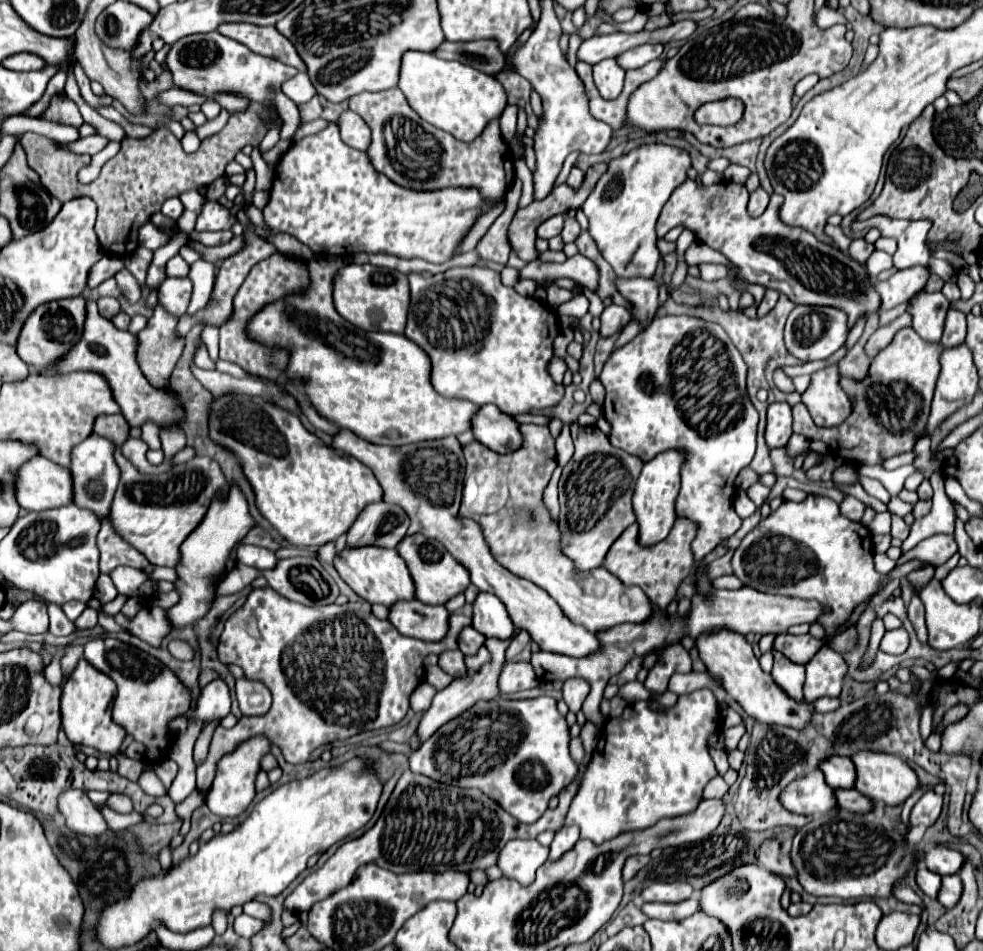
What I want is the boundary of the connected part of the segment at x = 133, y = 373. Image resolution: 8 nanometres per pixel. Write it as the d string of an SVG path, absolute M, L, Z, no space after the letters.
M92 298L86 300L86 322L78 344L74 344L62 358L58 358L48 370L42 370L40 374L64 376L70 372L96 372L104 376L112 390L112 398L118 402L122 416L128 420L130 426L142 426L144 418L156 420L158 426L168 426L176 422L180 424L184 420L182 408L178 406L174 394L148 386L148 380L140 374L140 366L136 366L136 336L128 330L118 330L108 318L100 316L96 300Z

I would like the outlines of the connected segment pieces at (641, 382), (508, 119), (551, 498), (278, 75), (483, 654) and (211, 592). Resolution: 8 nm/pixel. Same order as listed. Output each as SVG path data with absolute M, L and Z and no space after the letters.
M658 316L632 342L610 354L600 380L606 386L604 418L610 424L608 438L612 446L626 450L642 462L648 462L666 450L682 452L684 462L680 470L676 516L688 518L698 526L692 552L694 560L704 558L742 524L734 512L734 498L738 492L734 480L738 472L752 462L756 450L758 412L746 392L746 364L740 352L716 322L704 322L690 316Z
M507 104L499 118L500 129L504 139L510 144L516 159L521 158L524 154L519 146L515 135L517 130L518 107Z
M560 468L554 470L544 494L542 494L542 502L546 504L546 510L550 514L552 520L558 518L558 510L560 510L560 504L558 504L558 480L560 480Z
M218 32L192 34L188 38L180 38L178 42L174 42L170 46L170 50L166 54L166 64L172 72L174 84L178 88L192 90L192 92L204 94L208 98L212 98L216 92L234 92L234 94L246 96L254 102L270 98L284 122L282 132L280 132L282 140L288 140L300 124L298 106L294 102L288 102L288 98L284 98L284 94L280 90L282 82L296 76L298 70L282 64L280 60L256 56L244 44L240 44L236 40L230 40Z
M482 646L474 656L464 656L464 664L468 668L468 672L472 670L478 670L484 662L488 662L488 650Z
M230 486L228 498L216 498L212 502L200 526L182 544L182 560L180 560L180 566L176 568L180 578L176 582L176 590L180 592L182 600L168 610L168 616L174 628L184 628L186 624L194 624L196 620L206 616L210 604L216 598L216 584L212 580L222 574L222 570L226 568L230 550L244 538L244 532L248 532L252 526L254 526L254 520L248 514L246 498L236 486Z

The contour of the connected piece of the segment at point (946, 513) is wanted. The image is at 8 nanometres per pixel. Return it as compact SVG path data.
M932 474L930 476L930 484L934 488L934 496L932 496L932 510L922 516L916 518L914 524L910 526L910 536L902 542L900 550L902 554L906 554L908 550L912 550L916 546L916 542L922 542L924 538L930 538L934 534L946 532L946 534L954 534L954 522L956 522L956 510L950 504L950 500L946 498L944 492L944 480L940 474Z

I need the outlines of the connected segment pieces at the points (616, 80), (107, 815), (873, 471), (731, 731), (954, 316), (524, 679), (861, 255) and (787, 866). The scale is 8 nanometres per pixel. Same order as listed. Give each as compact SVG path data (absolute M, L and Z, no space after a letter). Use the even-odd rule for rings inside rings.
M614 58L598 62L592 70L594 70L594 84L596 84L600 96L606 100L614 100L622 92L624 70L616 64Z
M102 808L102 816L104 816L104 820L106 820L106 824L108 824L108 828L110 830L126 830L128 826L134 826L134 824L138 824L138 822L142 822L144 818L140 816L140 814L136 814L136 812L130 812L130 814L118 814L118 812L114 812L114 810L110 810L110 808Z
M863 465L858 468L858 472L860 472L861 475L880 481L892 496L896 496L896 494L904 488L904 480L906 480L910 474L914 474L916 470L914 470L914 466L900 466L900 468L896 468L896 470L889 471L880 465Z
M740 724L740 726L734 726L734 728L728 728L726 732L724 732L724 738L726 738L726 748L730 748L730 750L734 750L736 748L736 742L744 736L744 726Z
M950 308L946 314L946 322L944 322L944 334L942 334L942 346L944 348L952 348L964 342L964 334L966 334L966 314L960 310Z
M506 662L500 674L500 692L518 692L526 688L536 688L538 680L530 662Z
M858 238L858 240L852 240L852 244L850 244L850 250L848 250L848 254L854 258L854 260L858 260L858 262L866 262L868 258L870 258L870 254L874 252L874 244L868 244L864 238Z
M768 840L760 852L756 852L756 858L762 868L774 872L774 874L784 874L784 876L794 876L794 866L790 864L790 858L780 858L780 844L778 840Z

